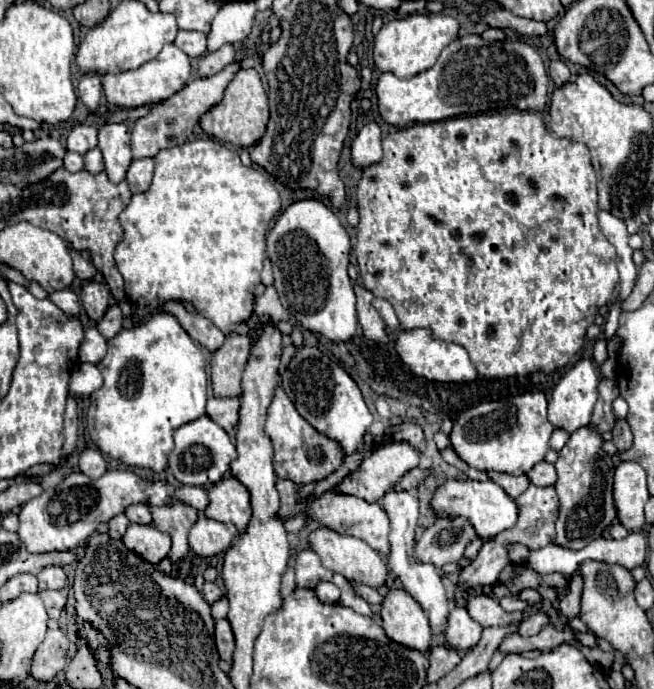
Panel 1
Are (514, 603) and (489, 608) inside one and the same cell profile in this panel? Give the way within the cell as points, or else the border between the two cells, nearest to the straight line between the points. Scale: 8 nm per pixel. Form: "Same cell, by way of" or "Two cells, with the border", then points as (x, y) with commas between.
Two cells, with the border (498, 600), (498, 602), (501, 604), (501, 607), (507, 613), (526, 613)

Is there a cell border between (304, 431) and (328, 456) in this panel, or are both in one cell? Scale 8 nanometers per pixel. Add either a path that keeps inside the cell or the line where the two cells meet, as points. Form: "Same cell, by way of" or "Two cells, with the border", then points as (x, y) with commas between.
Same cell, by way of (318, 439)

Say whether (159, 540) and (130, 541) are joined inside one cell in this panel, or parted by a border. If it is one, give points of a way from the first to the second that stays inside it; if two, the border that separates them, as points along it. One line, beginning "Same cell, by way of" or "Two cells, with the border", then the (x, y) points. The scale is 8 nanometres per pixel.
Same cell, by way of (153, 534)

